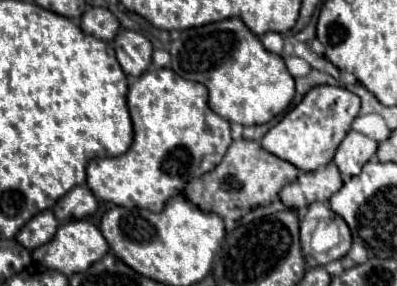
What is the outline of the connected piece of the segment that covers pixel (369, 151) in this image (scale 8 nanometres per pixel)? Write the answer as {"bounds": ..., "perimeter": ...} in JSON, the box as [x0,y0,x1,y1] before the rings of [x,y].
{"bounds":[334,131,378,179],"perimeter":[[[350,131],[344,141],[338,145],[334,163],[338,165],[340,173],[344,179],[354,177],[360,173],[362,165],[376,153],[378,149],[378,141],[358,133],[358,131]]]}

